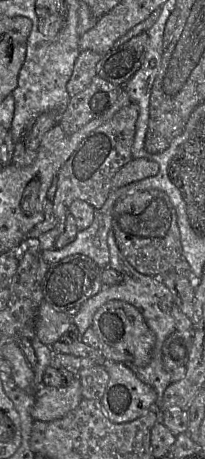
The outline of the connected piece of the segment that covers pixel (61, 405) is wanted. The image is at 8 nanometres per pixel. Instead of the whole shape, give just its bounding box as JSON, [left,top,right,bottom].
[32,377,82,421]

